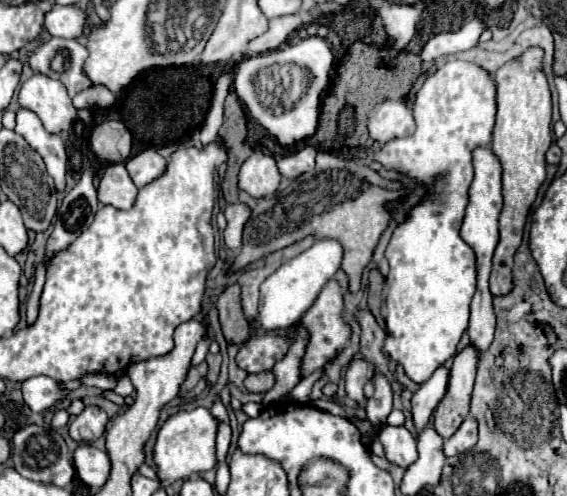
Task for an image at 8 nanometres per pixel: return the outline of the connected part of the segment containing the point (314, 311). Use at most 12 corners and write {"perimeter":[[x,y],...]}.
{"perimeter":[[339,284],[323,286],[295,326],[309,334],[301,378],[347,346]]}

